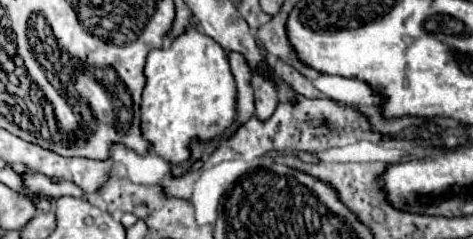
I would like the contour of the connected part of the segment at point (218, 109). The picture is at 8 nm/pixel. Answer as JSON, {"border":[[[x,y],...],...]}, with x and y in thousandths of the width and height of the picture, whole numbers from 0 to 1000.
{"border":[[[414,121],[381,146],[359,205],[321,205],[309,255],[309,364],[296,439],[296,548],[317,598],[321,632],[347,674],[381,690],[402,665],[402,598],[414,582],[423,598],[444,598],[465,582],[478,540],[499,506],[499,347],[482,280],[478,213],[444,155],[419,138]]]}

